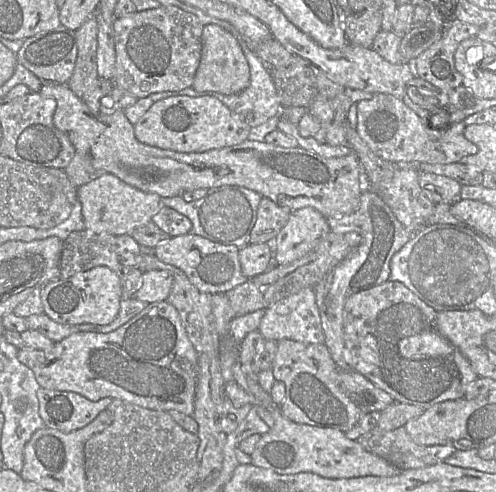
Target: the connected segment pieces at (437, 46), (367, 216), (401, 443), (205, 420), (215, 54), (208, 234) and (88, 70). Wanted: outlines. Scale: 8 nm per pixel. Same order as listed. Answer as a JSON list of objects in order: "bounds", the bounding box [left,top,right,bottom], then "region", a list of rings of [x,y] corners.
[{"bounds":[413,19,479,90],"region":[[[455,19],[446,26],[441,38],[413,61],[415,76],[441,90],[462,85],[462,75],[456,70],[454,53],[460,42],[476,38],[479,28]]]},{"bounds":[314,186,412,370],"region":[[[364,186],[356,211],[342,217],[327,218],[330,231],[338,234],[357,232],[361,235],[361,242],[314,287],[321,326],[325,335],[324,344],[340,370],[349,369],[344,359],[343,333],[343,311],[347,298],[389,280],[391,258],[412,236],[381,197],[371,188]]]},{"bounds":[356,426,456,471],"region":[[[404,426],[392,431],[375,427],[356,441],[366,451],[383,458],[400,471],[444,462],[456,451],[451,445],[418,445],[408,435]]]},{"bounds":[192,353,252,462],"region":[[[205,353],[198,354],[198,379],[192,416],[198,424],[198,462],[202,460],[209,439],[220,432],[232,433],[252,408],[252,404],[235,408],[226,396],[221,403],[213,402],[210,396],[210,380],[210,357]]]},{"bounds":[192,24,250,95],"region":[[[217,24],[203,26],[202,49],[192,88],[197,92],[212,91],[225,95],[237,94],[247,88],[250,70],[239,41]]]},{"bounds":[161,185,263,248],"region":[[[223,185],[210,188],[199,200],[186,202],[181,196],[161,198],[161,205],[174,209],[190,219],[191,234],[199,235],[222,245],[242,248],[249,243],[249,235],[257,217],[257,209],[263,196],[248,188]]]},{"bounds":[68,16,97,99],"region":[[[90,16],[77,30],[77,58],[68,87],[80,99],[94,86],[97,75],[97,20]]]}]

